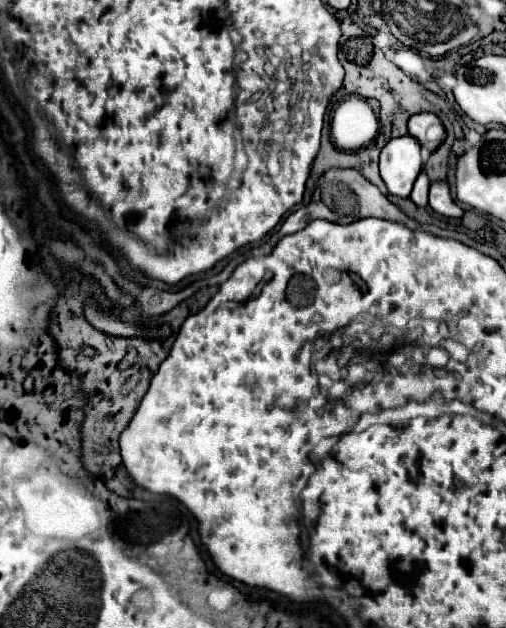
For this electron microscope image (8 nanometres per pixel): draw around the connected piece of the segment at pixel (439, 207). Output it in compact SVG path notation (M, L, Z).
M434 181L432 187L430 187L430 207L444 215L444 217L462 217L464 211L458 207L458 203L452 199L452 193L450 193L450 185L448 181Z

